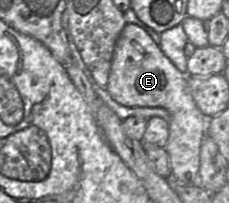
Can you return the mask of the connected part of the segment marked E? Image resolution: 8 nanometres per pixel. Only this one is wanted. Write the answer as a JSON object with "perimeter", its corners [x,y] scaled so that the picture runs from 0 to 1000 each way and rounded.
{"perimeter":[[[555,113],[507,212],[472,409],[459,433],[493,493],[550,527],[703,527],[742,562],[738,670],[721,714],[760,911],[869,911],[873,754],[908,650],[908,591],[856,517],[821,419],[821,369],[790,360],[655,172],[607,128]]]}

